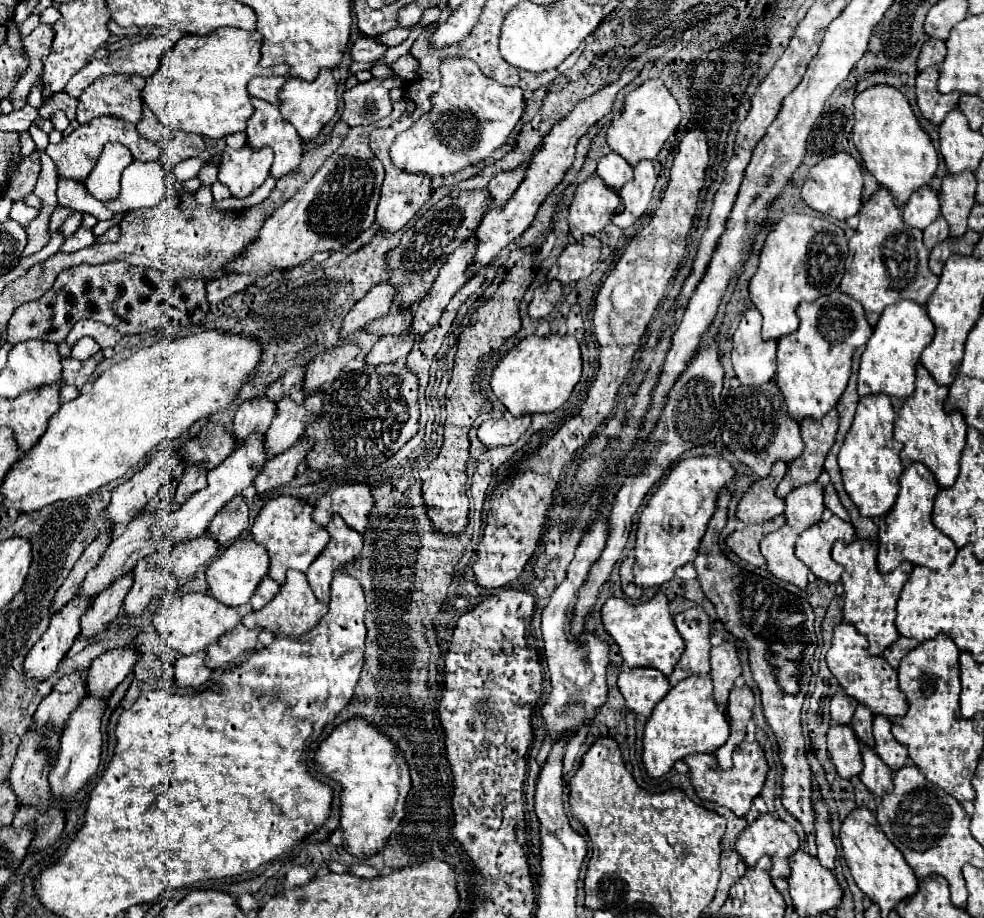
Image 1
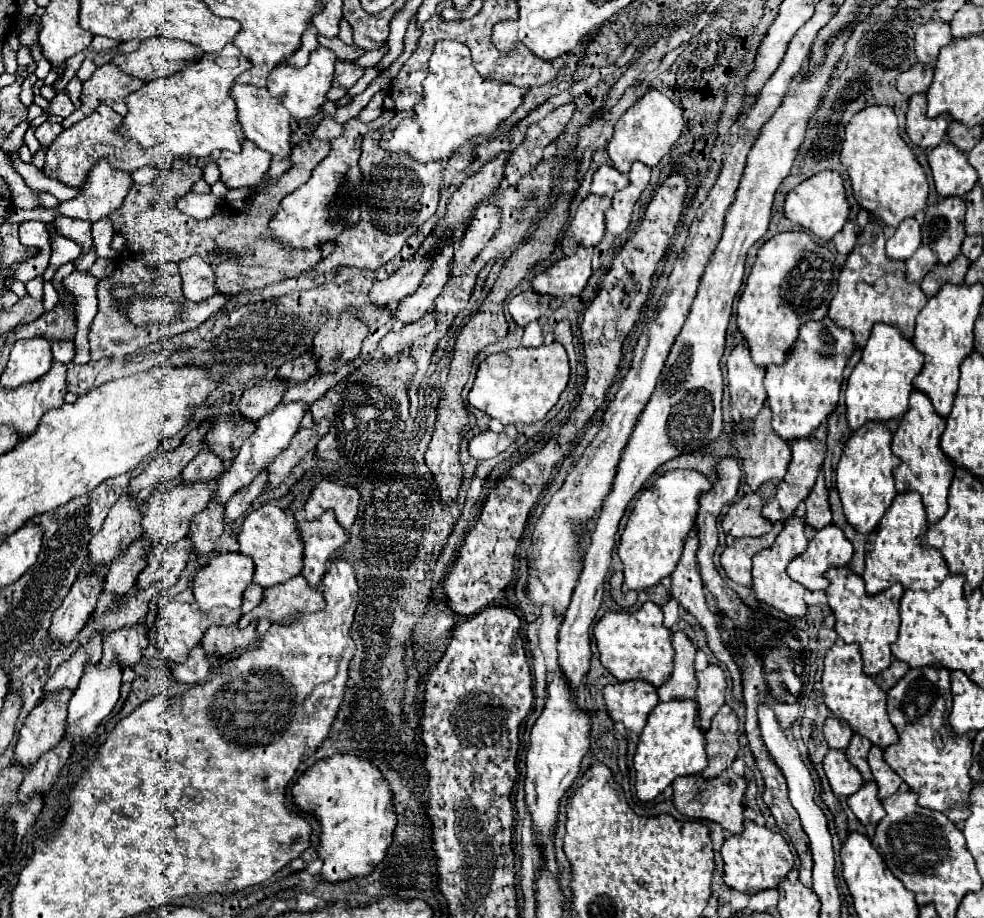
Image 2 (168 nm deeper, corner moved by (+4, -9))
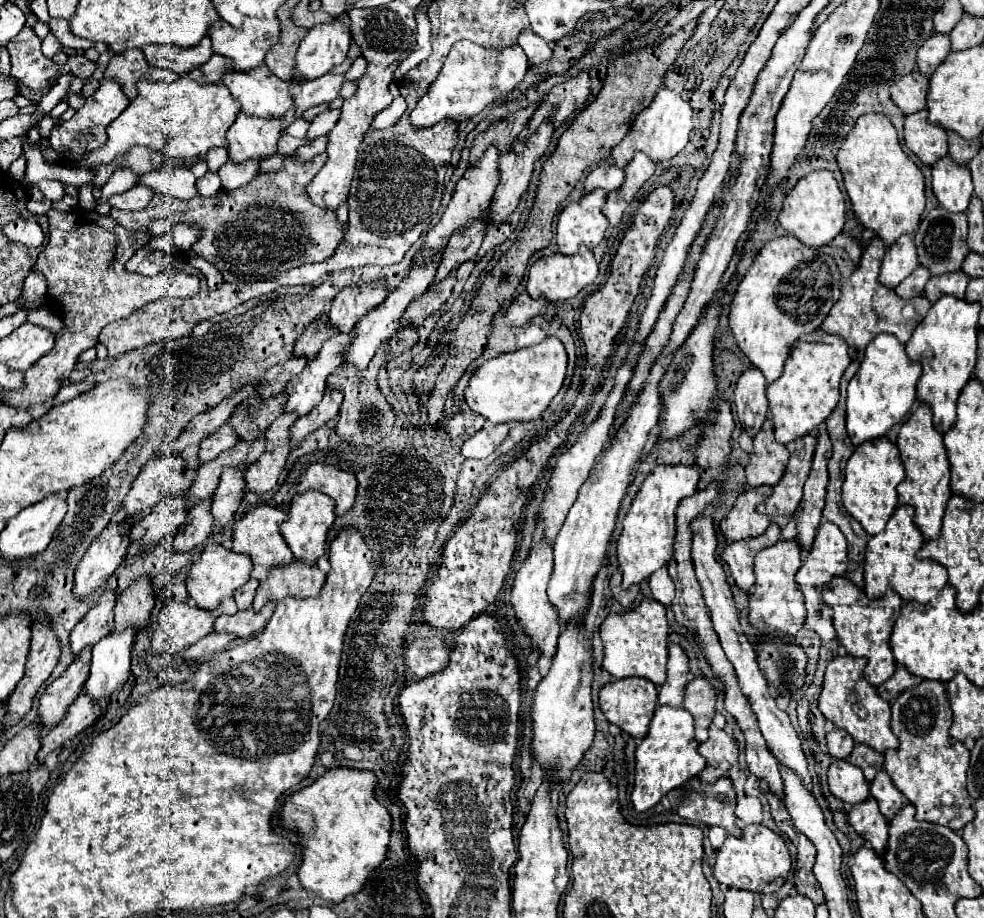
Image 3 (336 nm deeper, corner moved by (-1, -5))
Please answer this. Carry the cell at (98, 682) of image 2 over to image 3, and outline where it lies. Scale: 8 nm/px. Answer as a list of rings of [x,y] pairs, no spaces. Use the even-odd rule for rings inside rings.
[[[133,628],[125,632],[111,632],[93,646],[91,672],[85,682],[89,698],[111,700],[119,688],[129,680],[131,646],[135,640]]]

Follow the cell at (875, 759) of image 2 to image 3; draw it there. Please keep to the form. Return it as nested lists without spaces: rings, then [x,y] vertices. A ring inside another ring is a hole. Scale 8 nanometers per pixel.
[[[879,770],[875,780],[871,782],[871,796],[879,802],[879,810],[887,816],[887,820],[891,820],[897,812],[897,808],[901,808],[901,804],[905,804],[903,794],[897,790],[897,786],[893,784],[893,780],[889,778],[889,774],[885,770]]]

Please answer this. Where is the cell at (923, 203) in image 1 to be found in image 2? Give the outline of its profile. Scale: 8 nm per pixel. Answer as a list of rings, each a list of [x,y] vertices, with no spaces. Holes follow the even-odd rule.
[[[914,218],[904,220],[896,234],[886,242],[886,254],[892,260],[908,260],[920,246],[920,224]]]

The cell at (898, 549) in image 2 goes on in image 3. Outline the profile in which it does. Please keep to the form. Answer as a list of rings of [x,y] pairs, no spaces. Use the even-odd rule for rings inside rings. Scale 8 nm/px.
[[[901,504],[893,512],[885,526],[885,532],[873,536],[865,552],[865,594],[869,598],[881,598],[887,590],[895,590],[905,602],[915,600],[925,604],[933,600],[947,584],[947,568],[935,560],[919,560],[917,550],[923,544],[923,534],[913,522],[915,508]]]

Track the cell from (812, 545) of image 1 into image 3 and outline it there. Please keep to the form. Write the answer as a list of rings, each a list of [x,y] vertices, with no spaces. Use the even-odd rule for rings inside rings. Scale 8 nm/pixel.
[[[825,522],[819,526],[809,556],[797,570],[795,580],[799,586],[825,586],[833,576],[843,576],[847,566],[847,540],[835,524]]]

